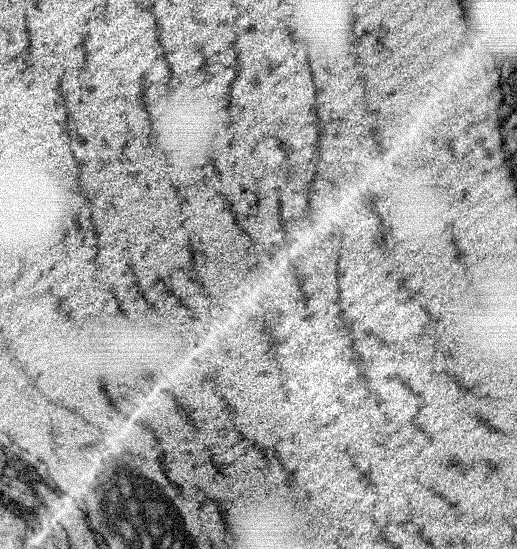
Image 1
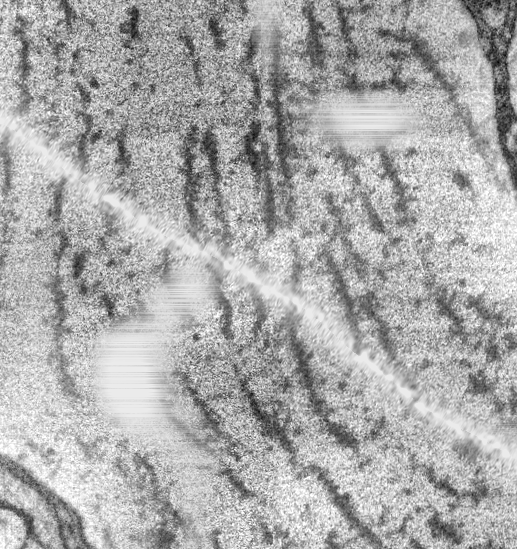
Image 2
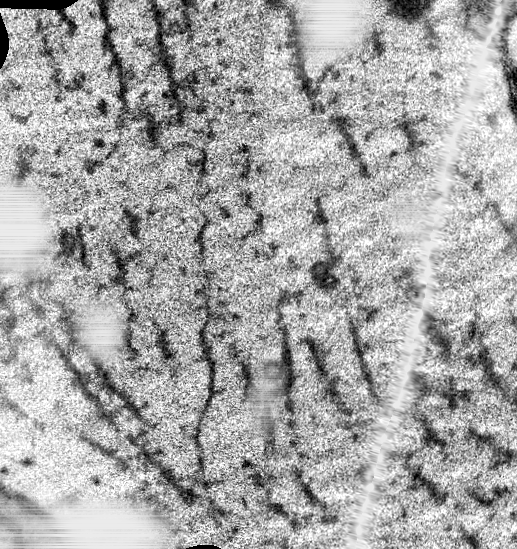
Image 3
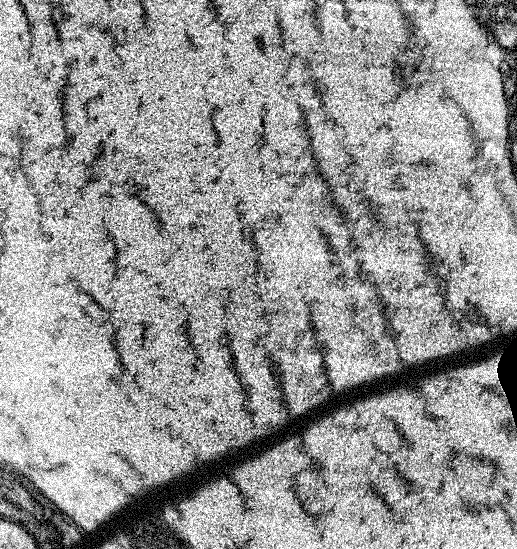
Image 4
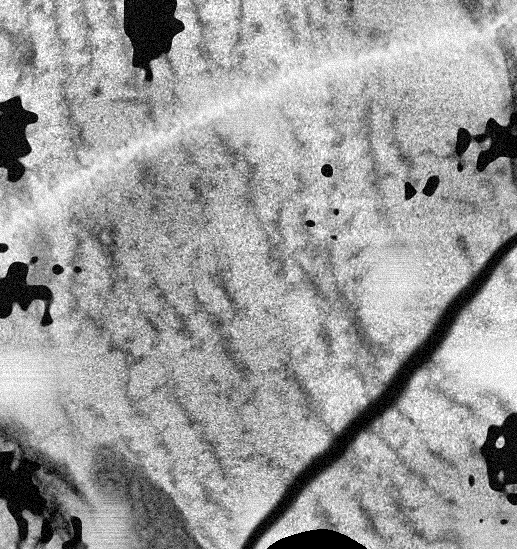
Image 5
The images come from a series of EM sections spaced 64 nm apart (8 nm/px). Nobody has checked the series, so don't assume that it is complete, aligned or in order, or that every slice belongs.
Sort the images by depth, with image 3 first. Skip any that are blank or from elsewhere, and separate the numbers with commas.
3, 2, 4, 1, 5

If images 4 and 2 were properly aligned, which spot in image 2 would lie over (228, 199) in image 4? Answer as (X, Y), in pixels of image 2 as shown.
(218, 187)

